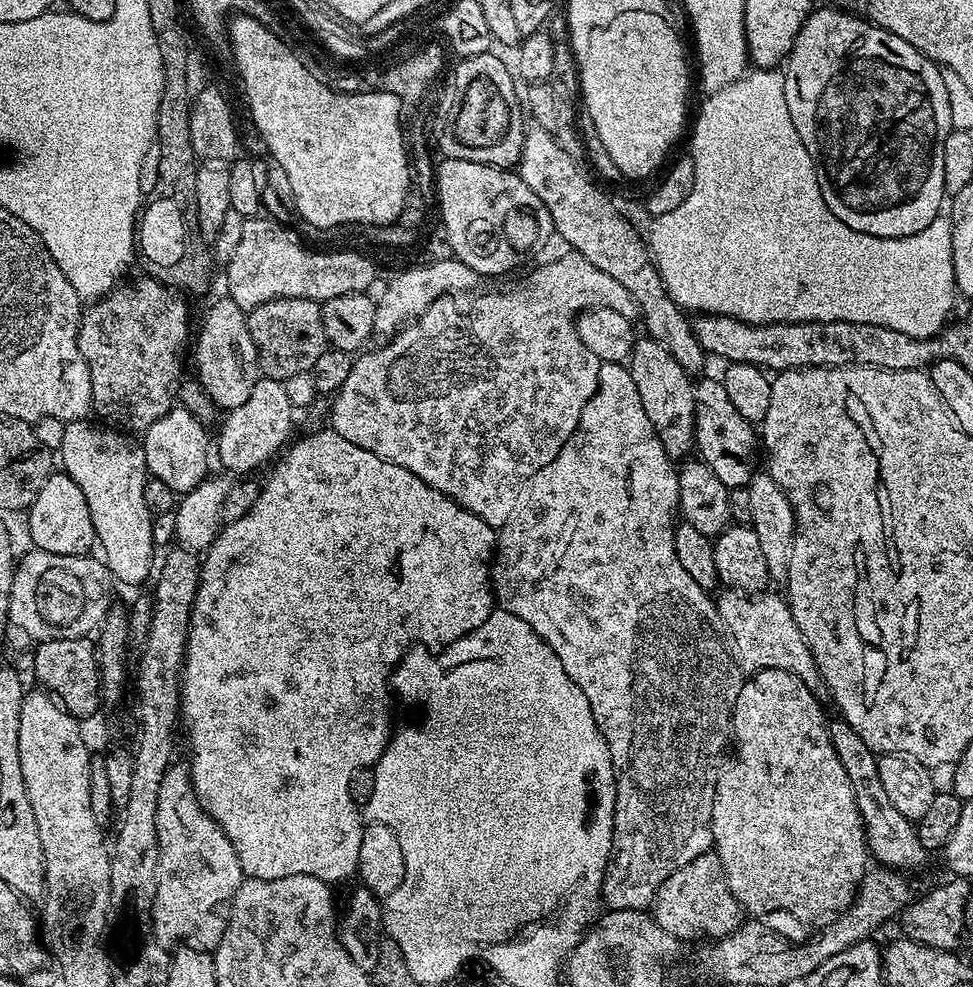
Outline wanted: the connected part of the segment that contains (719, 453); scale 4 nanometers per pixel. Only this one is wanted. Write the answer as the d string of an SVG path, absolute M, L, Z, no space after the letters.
M719 379L696 380L694 384L694 398L696 399L696 447L699 459L704 461L714 474L718 474L718 482L725 484L729 490L734 488L747 488L757 475L756 448L758 452L758 432L749 420L738 414L737 408L730 402L726 394L726 386Z

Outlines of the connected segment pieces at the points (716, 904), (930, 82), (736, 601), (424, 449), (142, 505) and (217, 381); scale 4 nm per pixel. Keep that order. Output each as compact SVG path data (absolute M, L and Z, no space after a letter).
M712 850L694 858L694 862L682 866L682 870L674 870L674 874L670 874L670 878L666 878L666 882L662 882L662 886L656 892L655 908L654 919L657 926L664 930L666 934L676 937L677 941L680 942L700 940L703 936L712 936L711 938L728 936L736 931L742 923L740 903L736 901L734 894L728 888L720 860L716 857L715 851Z
M835 6L829 8L817 7L814 11L809 13L809 16L801 26L796 40L792 43L792 51L786 57L786 65L788 69L783 69L782 75L784 78L784 85L786 86L786 106L790 106L790 118L794 118L794 126L798 130L798 134L802 138L802 142L808 148L808 153L812 155L813 160L816 161L819 171L822 173L820 177L820 189L824 195L826 206L830 206L830 210L838 218L842 218L842 222L846 222L846 226L850 226L854 230L858 230L862 234L870 234L871 236L881 236L882 238L890 238L891 236L907 236L917 231L918 225L929 224L930 221L937 219L941 215L940 207L945 207L946 204L946 189L944 186L944 143L948 135L954 130L952 127L952 114L950 112L950 94L946 90L946 82L944 81L944 74L941 65L937 64L935 60L931 60L929 56L924 56L914 46L910 46L910 42L906 42L906 38L902 38L898 34L894 34L890 30L880 28L873 24L870 20L865 20L862 16L855 14L845 14L841 9Z
M724 590L720 597L715 597L716 612L720 615L723 631L730 641L732 657L745 674L755 674L762 670L790 670L809 686L815 685L815 680L818 680L816 659L802 638L802 630L798 630L794 622L794 614L787 599L783 595L768 595L747 596L740 590Z
M568 250L565 253L565 256L560 256L549 264L538 265L521 284L516 284L505 292L488 292L485 296L473 295L471 298L457 298L452 294L442 296L422 315L405 323L391 340L376 346L380 348L374 349L373 352L361 351L353 359L346 382L342 382L340 389L334 393L333 400L336 401L332 404L331 431L346 438L346 442L354 442L354 446L362 446L362 450L370 450L370 454L378 454L384 460L402 466L402 470L410 470L410 474L422 478L422 482L482 518L482 522L486 522L493 530L503 528L506 521L511 520L521 507L526 485L538 470L542 470L542 466L554 462L558 450L562 450L570 434L574 434L582 418L582 410L586 410L586 402L590 402L590 398L594 398L596 393L598 370L602 361L590 354L586 342L582 342L582 338L578 336L576 317L582 312L597 308L612 308L618 314L629 318L635 317L638 312L630 290L626 290L626 286L622 286L618 278L610 278L610 274L598 270L598 266L594 266L594 262L587 260L580 252Z
M73 420L64 425L64 443L58 452L64 459L63 471L74 482L90 506L90 516L94 522L96 539L99 547L104 547L103 559L117 581L125 580L128 584L140 584L148 576L148 559L152 556L152 525L154 517L146 506L146 486L149 482L148 467L143 447L136 444L123 431L113 430L108 426L95 428L92 422Z
M224 294L208 308L208 314L200 326L200 333L195 333L196 376L204 387L204 392L223 410L242 406L253 393L256 383L262 378L260 367L260 349L248 329L245 309L240 307L231 295Z

